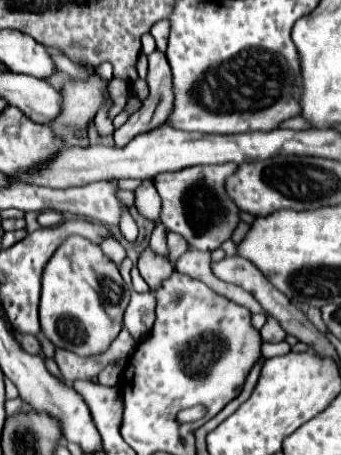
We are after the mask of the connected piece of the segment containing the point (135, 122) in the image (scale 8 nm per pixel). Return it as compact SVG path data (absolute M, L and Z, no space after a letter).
M153 51L149 55L149 97L143 101L143 107L133 113L125 125L121 125L115 133L115 147L125 147L133 137L141 133L149 133L151 129L161 127L173 109L173 89L171 89L171 67L167 63L165 53Z

